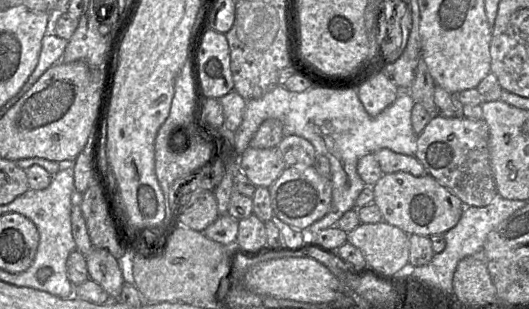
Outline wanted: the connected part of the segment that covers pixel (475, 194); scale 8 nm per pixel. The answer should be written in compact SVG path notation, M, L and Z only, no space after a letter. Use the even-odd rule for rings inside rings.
M435 115L417 138L415 157L422 163L426 173L458 197L464 206L484 207L498 195L490 164L489 127L484 119L466 117L447 118Z

